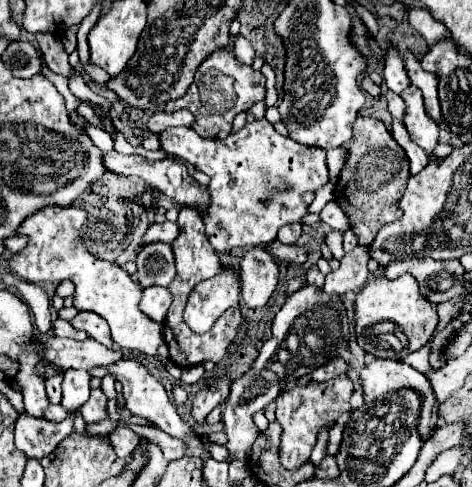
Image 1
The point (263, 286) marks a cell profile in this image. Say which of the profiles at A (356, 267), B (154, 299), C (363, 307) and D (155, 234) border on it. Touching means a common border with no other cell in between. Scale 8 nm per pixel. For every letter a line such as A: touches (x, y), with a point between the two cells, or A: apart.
A: apart
B: apart
C: apart
D: apart

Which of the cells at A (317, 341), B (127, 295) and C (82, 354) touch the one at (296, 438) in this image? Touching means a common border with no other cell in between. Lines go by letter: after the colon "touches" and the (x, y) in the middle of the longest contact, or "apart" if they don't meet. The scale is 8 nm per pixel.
A: touches (285, 388)
B: apart
C: apart

